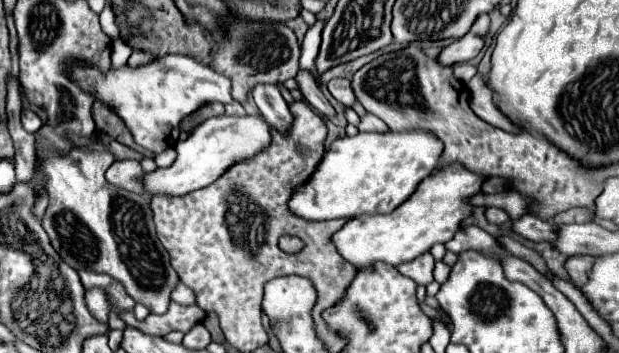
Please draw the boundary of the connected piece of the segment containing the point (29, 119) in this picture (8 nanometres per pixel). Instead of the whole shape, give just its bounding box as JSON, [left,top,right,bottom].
[21,109,43,133]

